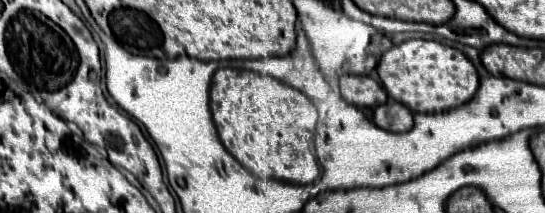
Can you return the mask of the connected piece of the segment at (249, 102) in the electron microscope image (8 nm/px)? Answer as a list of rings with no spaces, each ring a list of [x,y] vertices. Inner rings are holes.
[[[220,68],[212,76],[210,84],[210,112],[220,136],[220,142],[224,148],[252,174],[260,178],[274,178],[274,180],[286,180],[296,184],[312,184],[318,174],[320,166],[312,154],[312,138],[314,128],[318,120],[318,112],[314,104],[304,96],[300,90],[294,90],[292,86],[286,86],[284,82],[250,72],[242,82],[236,80],[234,72],[248,72],[248,70],[234,70],[234,68]]]

